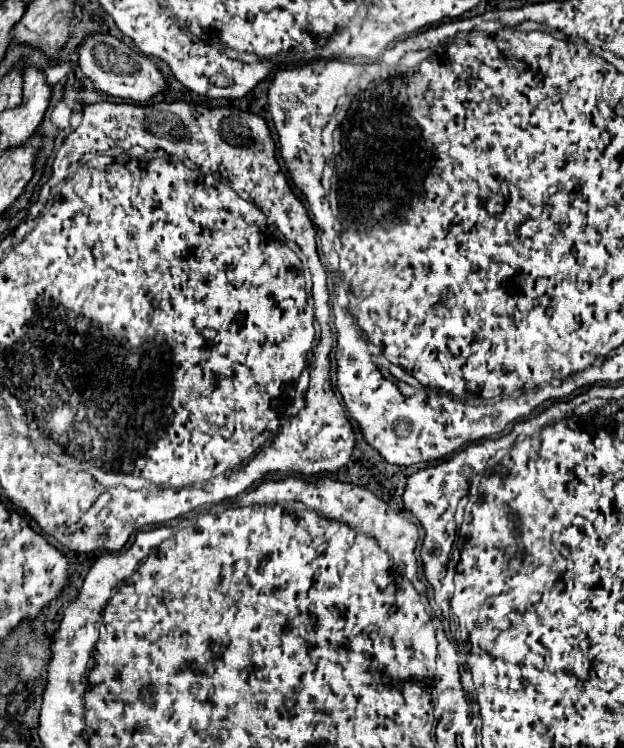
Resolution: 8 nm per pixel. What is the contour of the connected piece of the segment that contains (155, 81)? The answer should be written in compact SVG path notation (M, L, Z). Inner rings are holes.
M92 34L78 50L78 64L82 72L94 82L94 86L110 96L126 98L132 102L146 102L152 96L166 90L166 78L154 64L154 60L142 52L134 52L124 42L108 34Z

